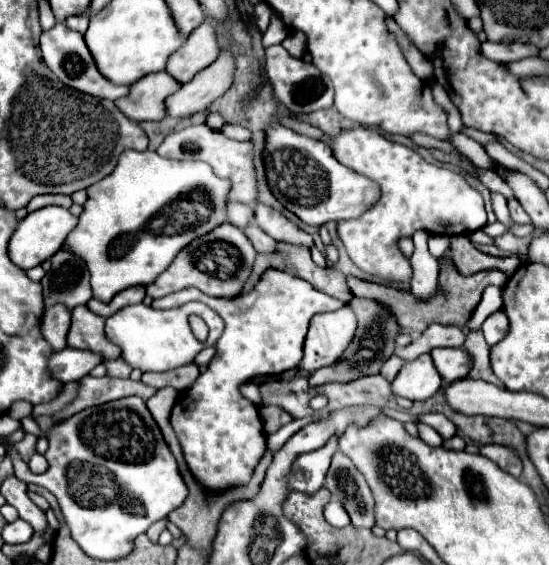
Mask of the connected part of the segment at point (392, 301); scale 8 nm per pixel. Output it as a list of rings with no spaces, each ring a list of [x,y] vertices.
[[[442,256],[440,258],[440,288],[436,292],[436,296],[428,302],[420,302],[420,300],[414,300],[410,292],[400,292],[400,290],[394,290],[394,288],[388,288],[388,286],[380,286],[380,284],[370,284],[370,282],[364,282],[364,280],[358,280],[358,278],[348,278],[348,286],[352,290],[354,296],[358,298],[372,298],[374,302],[380,302],[384,308],[390,310],[390,314],[396,318],[396,322],[406,328],[408,332],[412,332],[414,338],[418,338],[430,324],[446,324],[446,326],[460,326],[464,330],[466,322],[470,320],[472,312],[476,310],[480,298],[482,298],[482,292],[486,286],[494,284],[494,286],[504,286],[508,276],[500,270],[482,270],[482,272],[476,272],[472,276],[462,276],[456,272],[454,266],[448,266],[446,260],[450,260],[450,256]]]

